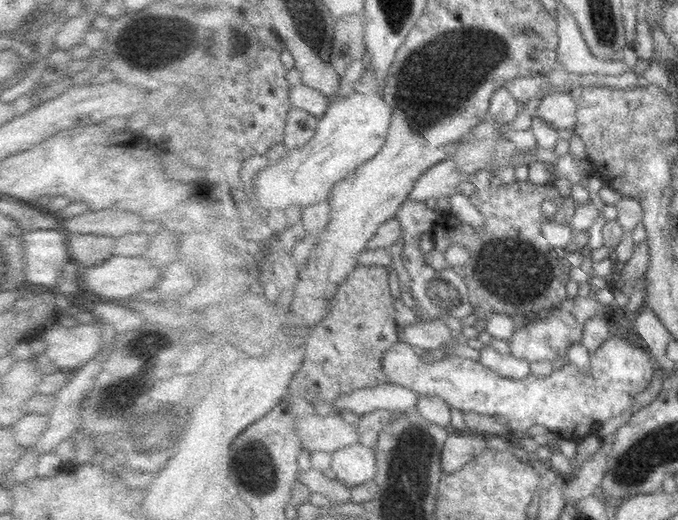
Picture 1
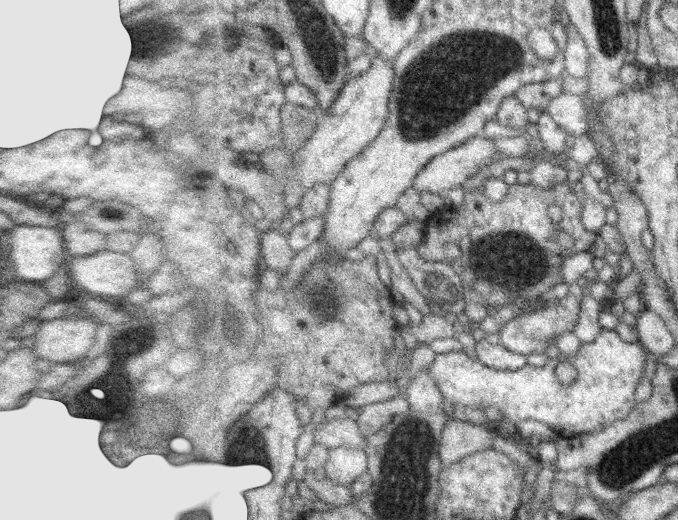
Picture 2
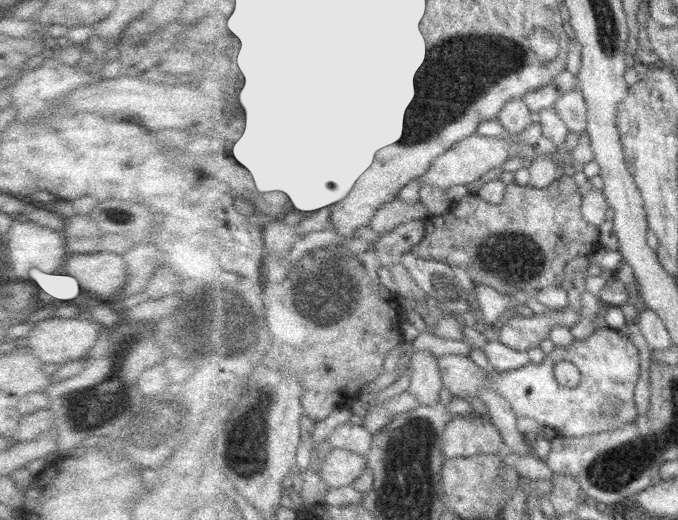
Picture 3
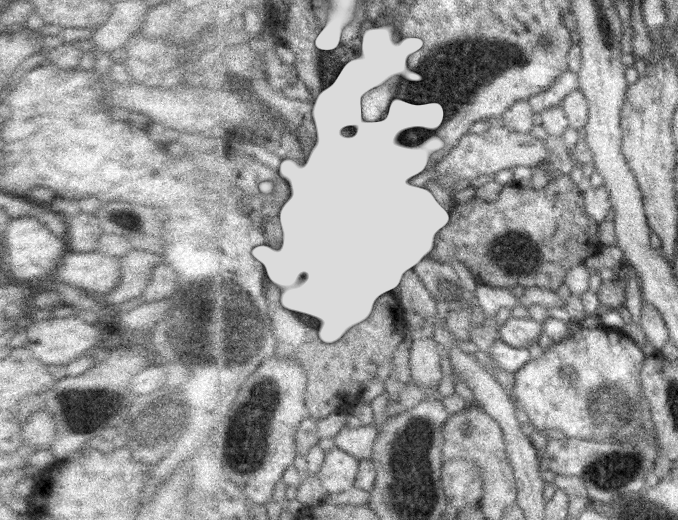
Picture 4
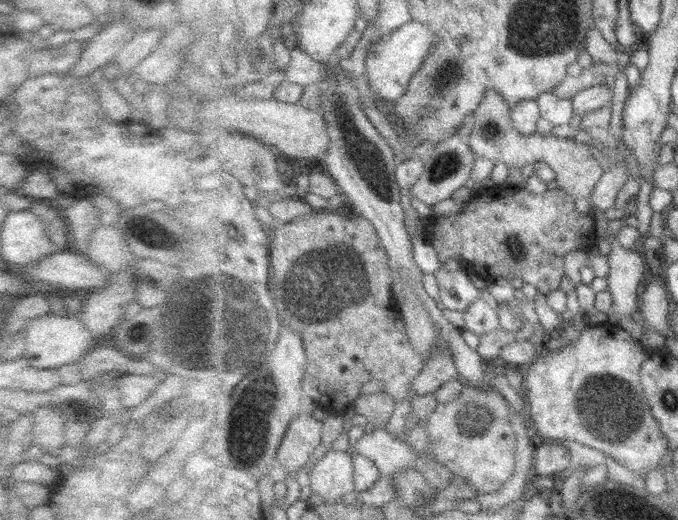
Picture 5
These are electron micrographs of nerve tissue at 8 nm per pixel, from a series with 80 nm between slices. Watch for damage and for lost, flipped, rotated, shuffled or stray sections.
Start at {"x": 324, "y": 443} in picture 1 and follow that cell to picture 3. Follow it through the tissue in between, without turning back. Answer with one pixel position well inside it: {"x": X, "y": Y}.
{"x": 350, "y": 437}

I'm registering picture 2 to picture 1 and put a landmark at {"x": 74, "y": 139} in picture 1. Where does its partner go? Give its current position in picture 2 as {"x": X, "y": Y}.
{"x": 69, "y": 134}

